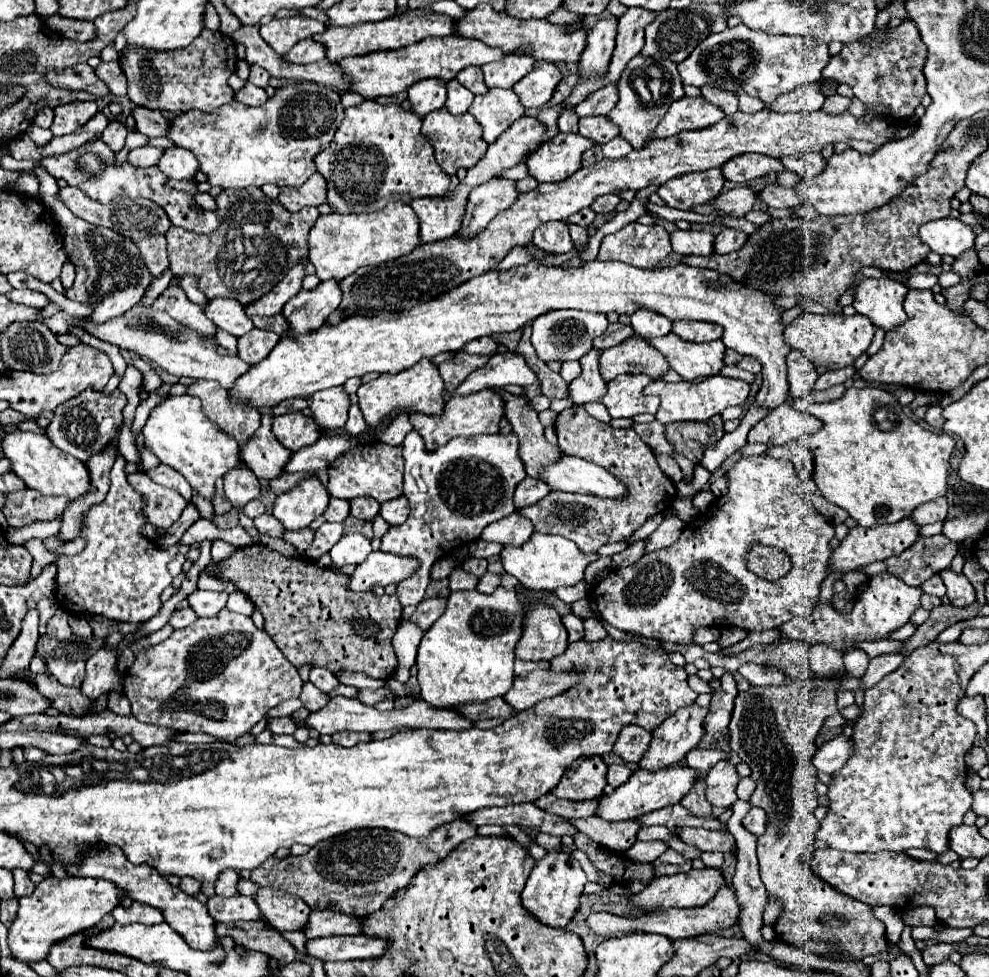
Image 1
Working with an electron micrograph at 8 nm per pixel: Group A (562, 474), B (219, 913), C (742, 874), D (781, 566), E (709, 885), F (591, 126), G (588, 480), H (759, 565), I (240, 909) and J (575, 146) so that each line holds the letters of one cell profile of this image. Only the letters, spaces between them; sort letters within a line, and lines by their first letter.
A G
B I
C
D H
E
F
J

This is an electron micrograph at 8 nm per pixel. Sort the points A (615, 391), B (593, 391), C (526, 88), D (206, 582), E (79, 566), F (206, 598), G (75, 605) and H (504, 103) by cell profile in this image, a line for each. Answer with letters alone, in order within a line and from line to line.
A
B
C
D
E G
F
H

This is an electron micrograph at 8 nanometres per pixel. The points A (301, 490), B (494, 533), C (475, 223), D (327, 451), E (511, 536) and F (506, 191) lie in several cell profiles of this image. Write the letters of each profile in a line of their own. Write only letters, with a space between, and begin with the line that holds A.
A
B E
C F
D

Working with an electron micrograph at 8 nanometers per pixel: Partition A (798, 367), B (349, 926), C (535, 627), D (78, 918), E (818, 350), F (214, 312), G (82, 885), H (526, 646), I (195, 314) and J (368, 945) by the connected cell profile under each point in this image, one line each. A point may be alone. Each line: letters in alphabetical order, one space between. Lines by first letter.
A
B
C H
D G
E
F
I
J

